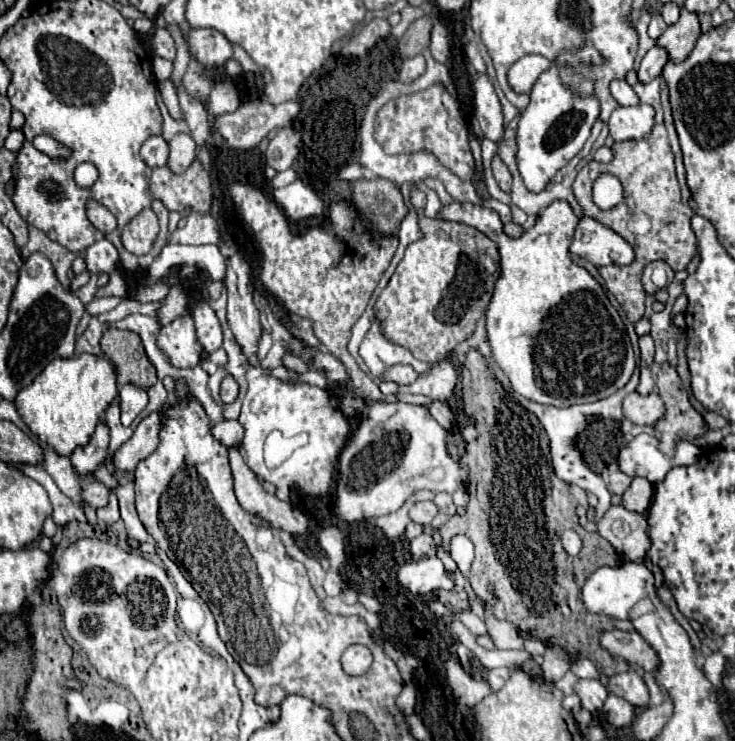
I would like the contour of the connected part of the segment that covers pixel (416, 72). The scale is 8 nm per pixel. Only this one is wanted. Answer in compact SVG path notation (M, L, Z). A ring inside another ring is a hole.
M415 56L413 60L405 60L399 68L399 80L403 84L409 84L413 80L417 80L421 74L425 72L425 58L423 56Z

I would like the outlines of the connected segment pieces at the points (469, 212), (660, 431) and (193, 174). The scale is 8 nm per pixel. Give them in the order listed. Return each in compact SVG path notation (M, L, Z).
M455 200L447 206L441 206L437 218L473 226L497 243L501 254L501 278L497 280L497 288L485 316L487 342L493 350L495 364L507 374L511 388L517 394L539 404L563 408L607 398L629 382L635 370L635 356L629 336L625 334L625 326L599 282L585 268L571 260L569 244L579 218L573 214L567 202L553 202L541 212L535 226L517 239L503 234L499 216L491 208L479 204Z
M669 364L659 366L659 370L657 370L657 392L659 392L661 400L665 402L665 416L659 418L655 422L655 426L653 426L655 428L655 438L659 442L659 450L665 456L673 458L673 448L675 448L677 440L693 440L697 436L703 436L707 432L707 428L705 428L703 416L691 406L691 402L687 398L687 392L681 386L679 374L677 374L677 370L673 366L669 366Z
M193 160L183 174L173 174L167 166L153 168L151 192L169 212L177 210L207 214L213 200L209 174L199 160Z

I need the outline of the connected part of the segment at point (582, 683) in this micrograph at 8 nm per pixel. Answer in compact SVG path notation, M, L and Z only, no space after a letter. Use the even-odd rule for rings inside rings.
M577 680L575 692L581 696L581 704L587 710L601 710L605 698L607 698L607 688L599 680Z

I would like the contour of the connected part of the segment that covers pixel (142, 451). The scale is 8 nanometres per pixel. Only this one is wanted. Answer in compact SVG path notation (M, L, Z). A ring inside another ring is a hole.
M153 412L137 426L131 440L127 440L113 460L107 460L107 464L117 466L117 470L133 470L139 460L147 458L159 444L159 430L163 426L163 414Z

